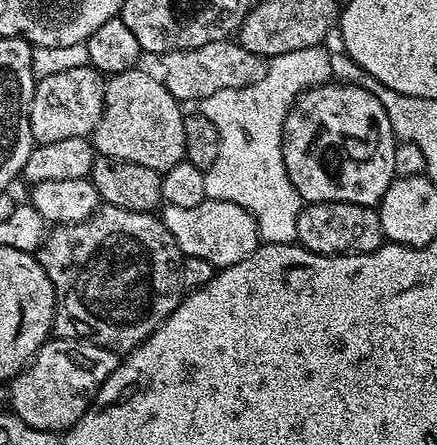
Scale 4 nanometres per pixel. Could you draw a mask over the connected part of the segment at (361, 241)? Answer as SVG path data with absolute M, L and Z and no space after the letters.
M312 201L304 204L297 219L295 241L310 253L372 253L385 244L378 208L357 203Z

